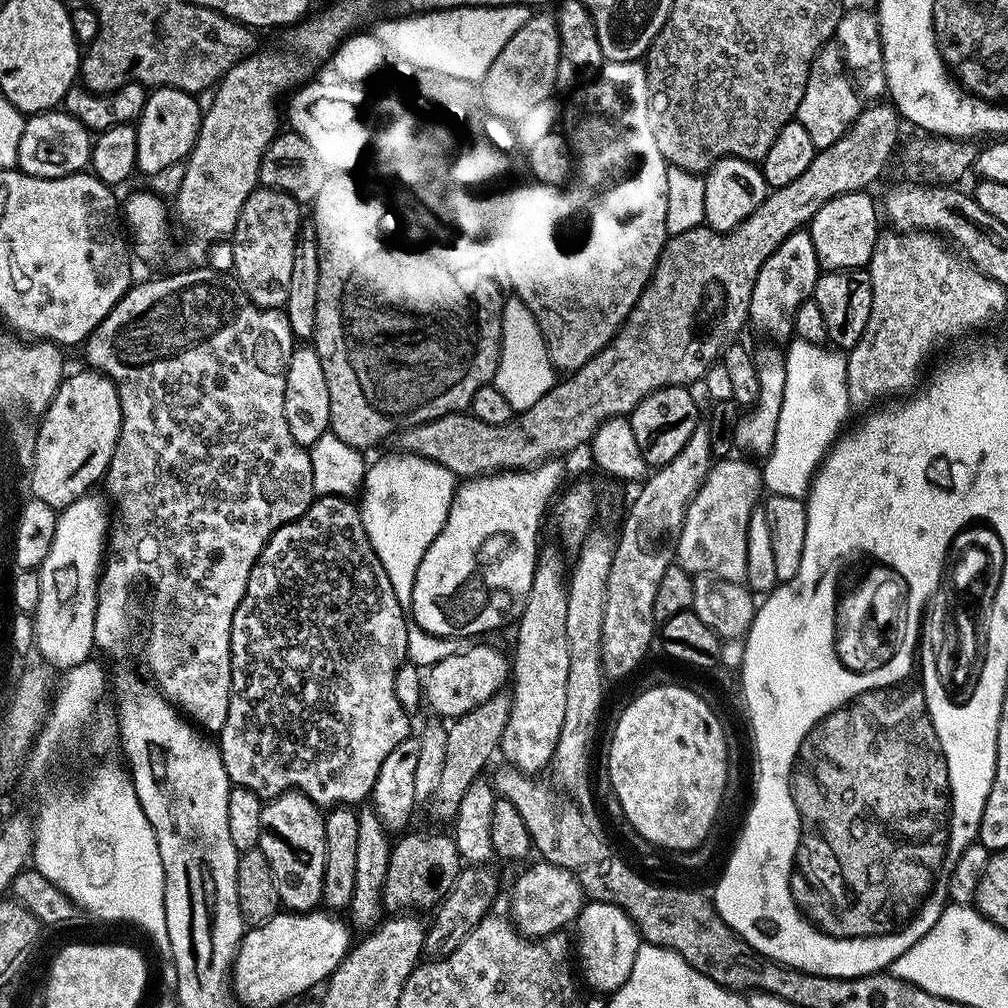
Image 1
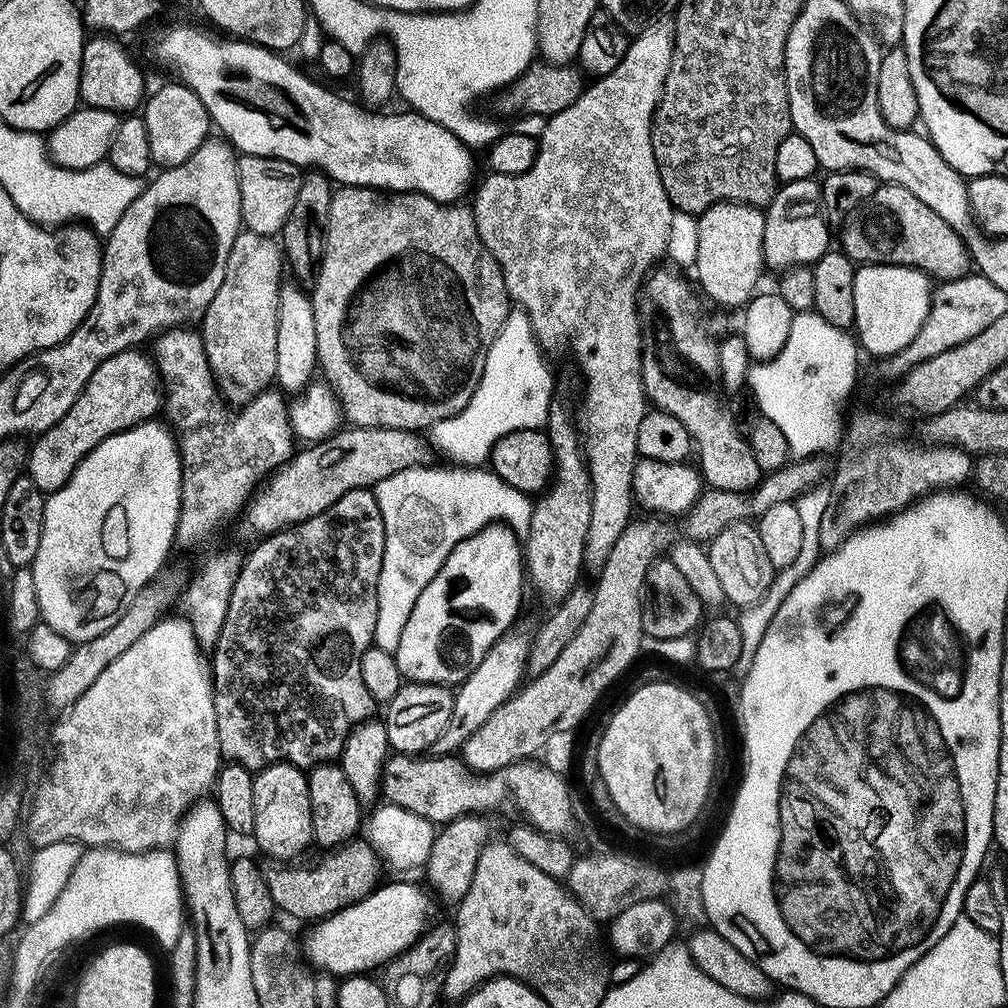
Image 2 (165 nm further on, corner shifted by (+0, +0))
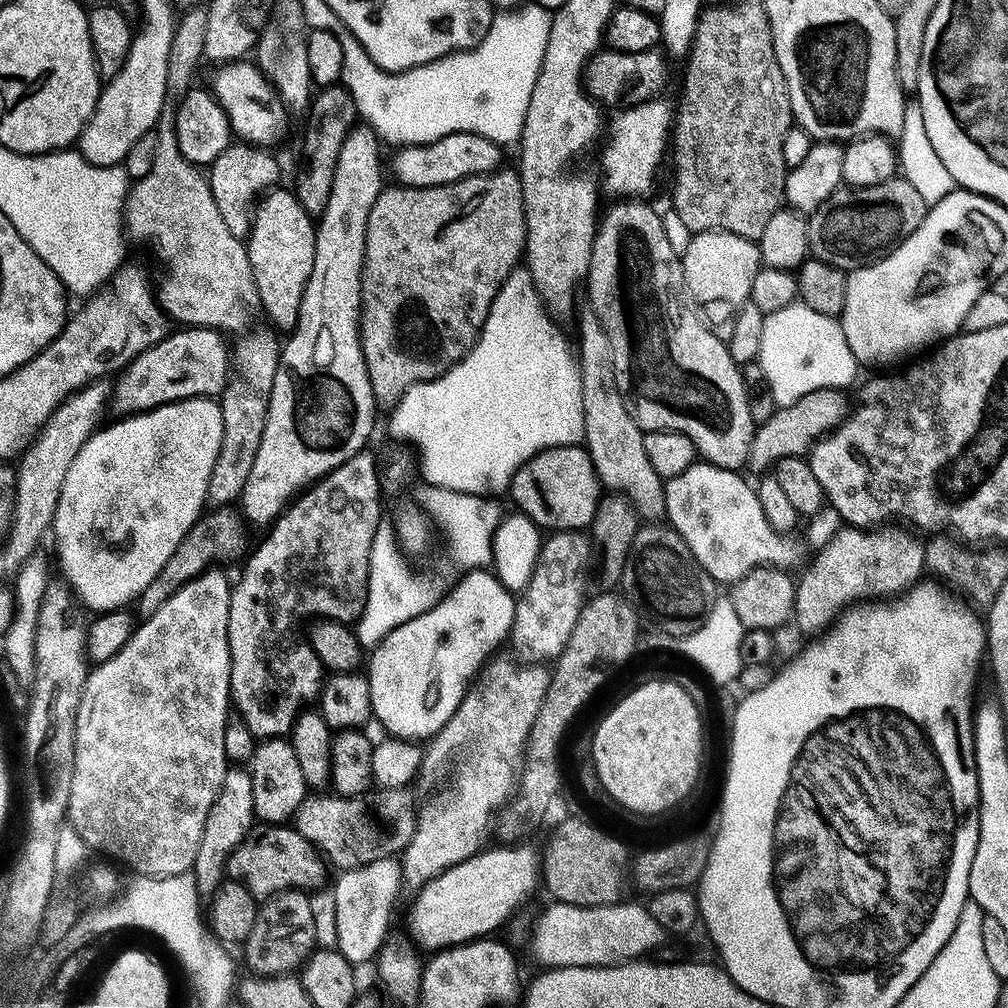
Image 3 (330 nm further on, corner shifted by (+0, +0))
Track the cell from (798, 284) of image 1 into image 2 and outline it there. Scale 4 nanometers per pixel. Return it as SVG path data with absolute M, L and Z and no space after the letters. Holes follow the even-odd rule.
M819 179L803 180L802 182L790 182L780 184L777 187L774 198L763 209L764 233L762 234L762 250L764 251L764 262L769 269L773 268L776 274L783 274L790 268L803 268L815 265L830 251L834 236L830 231L830 225L824 214L824 197L822 195L822 184Z

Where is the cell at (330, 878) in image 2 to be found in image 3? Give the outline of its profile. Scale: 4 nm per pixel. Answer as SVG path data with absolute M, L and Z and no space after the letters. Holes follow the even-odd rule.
M260 822L244 835L244 841L230 854L226 872L229 877L238 877L252 896L267 898L288 888L313 890L323 882L324 868L324 857L294 826L273 826Z

